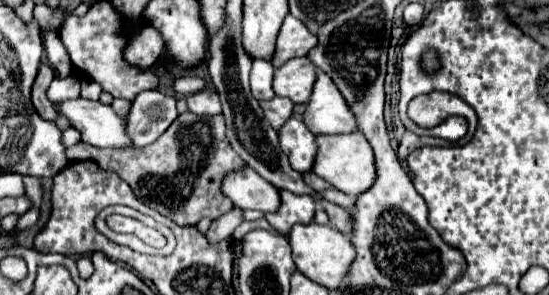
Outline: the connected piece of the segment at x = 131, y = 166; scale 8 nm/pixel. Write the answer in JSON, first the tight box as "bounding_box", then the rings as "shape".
{"bounding_box":[66,111,244,227],"shape":[[[190,111],[182,113],[176,117],[176,121],[152,143],[146,145],[144,149],[98,149],[92,147],[88,143],[76,143],[72,147],[66,149],[66,155],[70,161],[96,161],[102,169],[108,171],[116,171],[120,175],[120,179],[124,179],[132,191],[138,195],[138,199],[142,203],[146,203],[148,207],[156,209],[160,215],[172,219],[176,225],[188,227],[188,225],[196,225],[202,217],[210,217],[210,219],[218,219],[220,215],[232,211],[232,201],[228,201],[228,197],[224,197],[220,193],[220,181],[222,177],[232,171],[232,169],[240,169],[244,167],[244,161],[236,155],[236,151],[228,145],[226,135],[224,135],[224,115],[212,115],[212,117],[202,117],[202,115],[194,115]]]}

